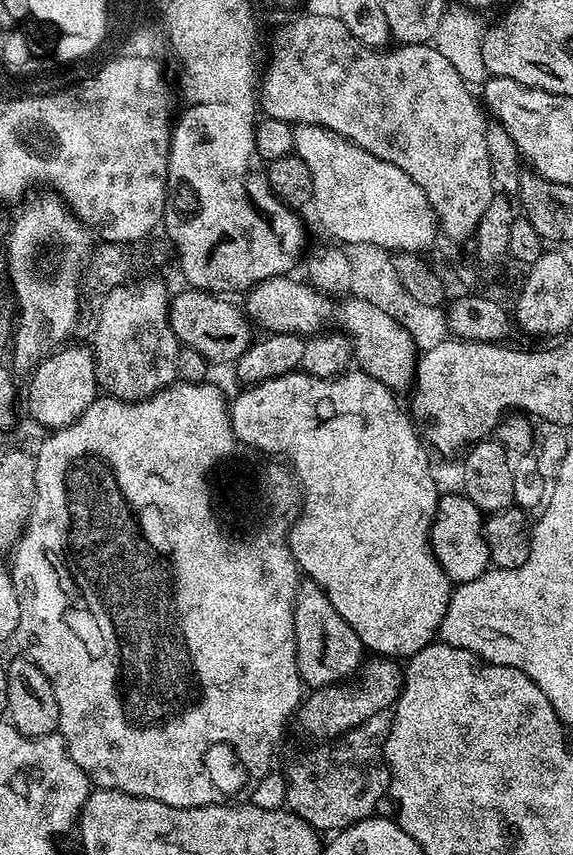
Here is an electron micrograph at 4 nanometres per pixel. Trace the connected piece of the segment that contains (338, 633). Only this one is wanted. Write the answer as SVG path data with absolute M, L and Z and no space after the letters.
M307 578L301 579L296 587L294 638L296 665L301 681L312 690L347 681L347 676L355 677L366 656L364 643L358 638L358 634L354 634L354 630L344 621L342 614L334 610L330 598L326 598L323 590Z

